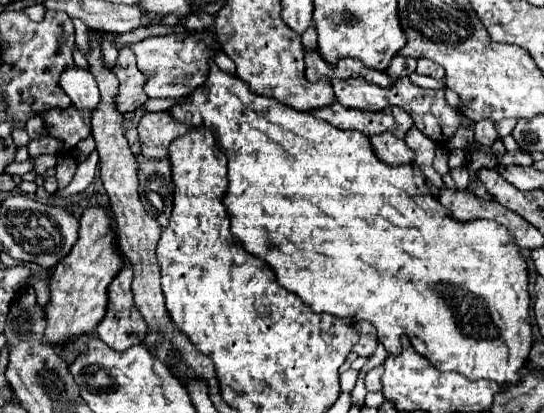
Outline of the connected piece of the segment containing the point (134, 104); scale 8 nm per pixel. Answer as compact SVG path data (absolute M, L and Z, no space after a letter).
M123 45L119 49L119 59L115 63L115 75L119 77L119 95L117 95L117 109L121 113L129 113L139 109L145 101L147 95L143 91L145 85L145 75L137 69L135 63L135 53L131 51L129 45Z

